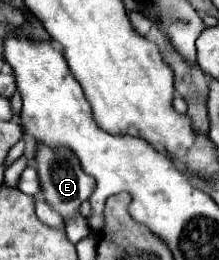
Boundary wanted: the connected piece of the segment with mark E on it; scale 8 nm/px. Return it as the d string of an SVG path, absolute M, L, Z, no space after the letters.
M37 144L37 148L35 148L35 164L37 164L39 180L43 184L43 200L55 212L59 212L63 216L67 238L73 244L77 244L79 240L91 236L93 230L89 226L89 220L79 212L79 206L85 200L89 200L89 196L93 194L95 180L81 170L79 160L75 158L75 154L71 154L71 150L67 150L67 148L51 148L51 146Z

